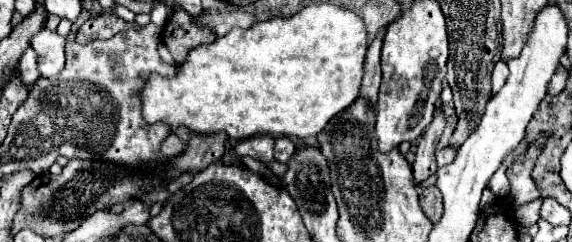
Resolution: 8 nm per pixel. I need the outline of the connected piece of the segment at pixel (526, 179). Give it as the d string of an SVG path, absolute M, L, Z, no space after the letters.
M538 140L534 142L528 152L526 152L526 160L522 164L512 164L506 174L510 178L510 200L514 206L522 206L522 204L528 204L532 200L538 200L540 198L540 190L536 188L534 180L532 180L532 168L534 168L534 162L536 162L536 156L542 148L542 142L544 140Z

